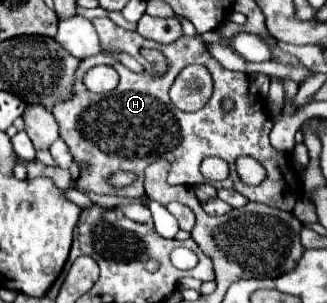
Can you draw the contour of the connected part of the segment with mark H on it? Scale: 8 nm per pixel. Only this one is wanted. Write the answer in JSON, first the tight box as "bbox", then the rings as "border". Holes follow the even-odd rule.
{"bbox":[54,17,298,211],"border":[[[108,17],[94,19],[92,21],[98,37],[102,51],[94,57],[82,59],[78,73],[76,73],[76,85],[74,85],[74,97],[58,103],[54,107],[54,117],[60,127],[60,137],[68,145],[70,153],[74,155],[76,163],[82,169],[80,177],[76,179],[76,189],[80,193],[96,193],[96,195],[120,195],[120,197],[142,197],[144,193],[144,169],[160,157],[168,159],[170,163],[176,163],[172,167],[172,173],[168,173],[168,183],[170,185],[198,185],[204,183],[206,179],[200,173],[200,161],[208,155],[216,155],[224,159],[230,167],[230,175],[224,181],[214,181],[212,185],[216,189],[220,187],[230,187],[236,189],[238,193],[246,195],[250,201],[266,203],[270,207],[286,209],[292,211],[296,199],[298,199],[298,175],[290,165],[290,159],[286,155],[278,153],[270,141],[268,135],[273,128],[273,122],[270,121],[264,103],[260,97],[254,97],[248,93],[248,77],[246,73],[238,71],[228,71],[224,69],[206,49],[206,43],[200,37],[188,37],[182,35],[178,41],[170,45],[158,45],[154,41],[144,39],[136,31],[126,31]],[[140,47],[150,47],[164,51],[166,63],[170,69],[162,73],[160,77],[154,75],[154,67],[146,65],[144,73],[134,73],[128,67],[124,67],[120,61],[114,59],[114,53],[128,53],[132,57],[138,57],[138,61],[144,61],[144,57],[138,53]],[[190,63],[200,63],[206,65],[208,71],[214,77],[214,95],[210,97],[210,103],[204,105],[204,109],[186,113],[180,111],[172,105],[168,97],[168,89],[172,87],[176,75]],[[94,65],[112,65],[116,71],[120,71],[120,83],[114,91],[110,93],[92,93],[84,85],[84,75],[88,69]],[[224,97],[230,97],[236,101],[236,109],[230,113],[224,113],[220,109],[220,101]],[[238,157],[254,157],[264,169],[266,169],[266,179],[260,185],[246,185],[240,175],[236,173],[236,159]],[[284,169],[286,169],[286,197],[284,197]],[[112,171],[132,171],[138,175],[136,183],[124,189],[112,189],[106,185],[106,177]]]}

